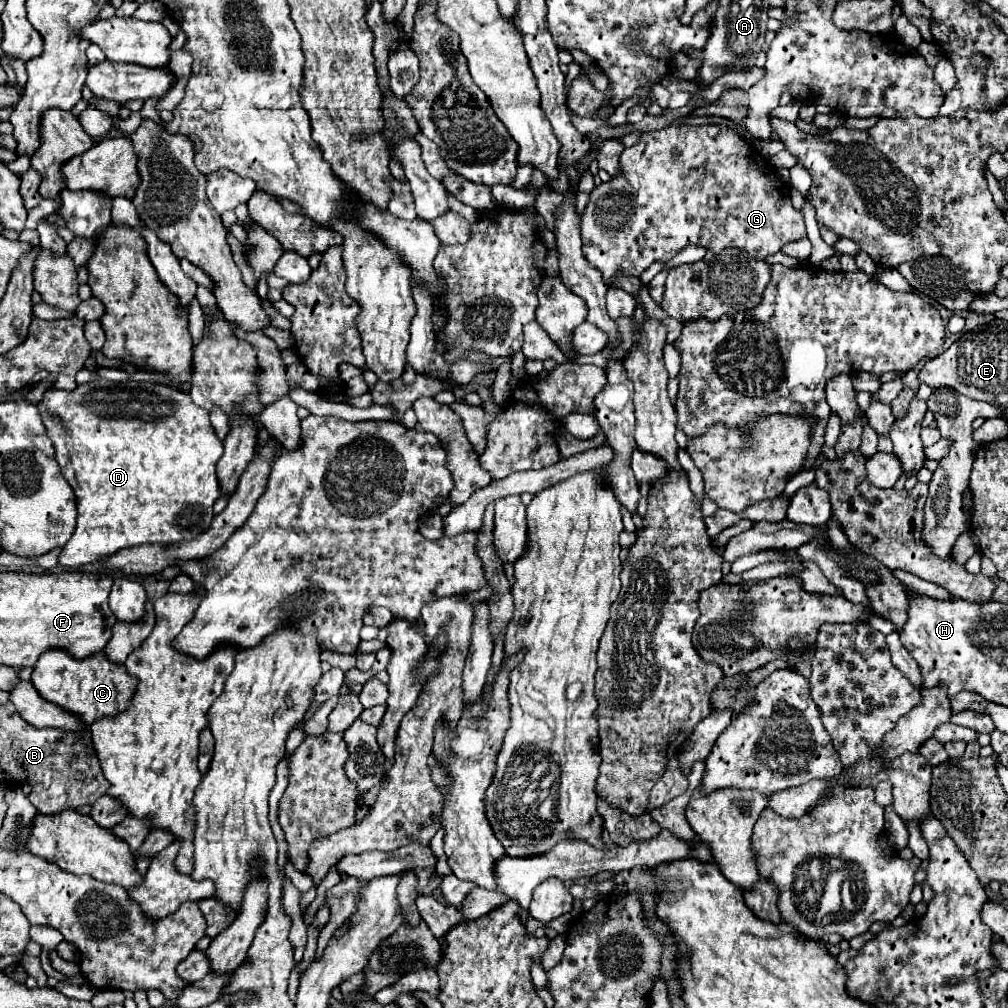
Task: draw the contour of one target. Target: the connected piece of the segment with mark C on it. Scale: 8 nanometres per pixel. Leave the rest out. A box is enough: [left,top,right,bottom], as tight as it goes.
[31,649,137,725]

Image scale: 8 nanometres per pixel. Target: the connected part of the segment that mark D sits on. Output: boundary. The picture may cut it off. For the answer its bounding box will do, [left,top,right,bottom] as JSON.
[37,379,223,567]

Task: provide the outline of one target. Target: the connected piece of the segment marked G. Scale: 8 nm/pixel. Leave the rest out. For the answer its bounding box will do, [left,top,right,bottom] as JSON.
[581,125,805,281]

